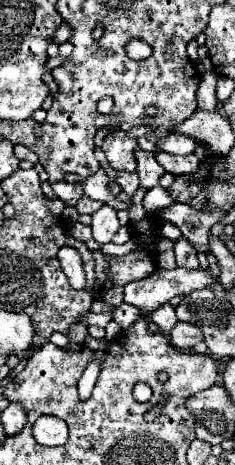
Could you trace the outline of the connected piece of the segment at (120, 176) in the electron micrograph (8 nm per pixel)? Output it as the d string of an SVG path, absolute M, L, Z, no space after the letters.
M117 172L115 182L121 186L121 192L125 192L129 198L133 198L133 190L139 188L137 172Z

